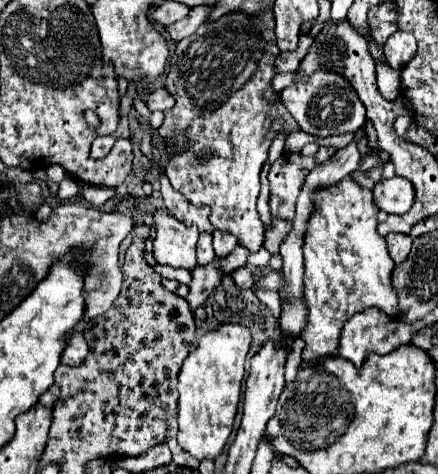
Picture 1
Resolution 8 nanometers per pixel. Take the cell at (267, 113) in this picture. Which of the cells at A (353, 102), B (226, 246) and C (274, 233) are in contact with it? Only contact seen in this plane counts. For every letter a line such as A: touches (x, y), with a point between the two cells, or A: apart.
A: touches (289, 111)
B: touches (229, 232)
C: touches (264, 235)

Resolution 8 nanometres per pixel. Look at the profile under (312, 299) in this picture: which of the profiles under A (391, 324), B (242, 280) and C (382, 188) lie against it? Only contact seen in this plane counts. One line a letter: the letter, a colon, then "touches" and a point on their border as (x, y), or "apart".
A: touches (360, 312)
B: apart
C: touches (374, 200)

